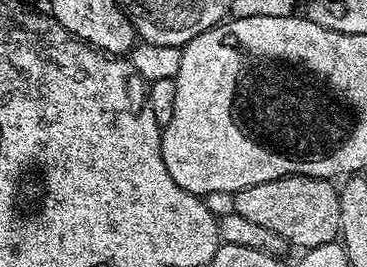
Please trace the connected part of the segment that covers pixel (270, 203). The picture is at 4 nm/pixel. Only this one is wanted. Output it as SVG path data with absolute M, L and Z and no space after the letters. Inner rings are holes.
M285 177L272 179L268 183L256 183L252 187L244 187L234 194L234 212L244 215L251 223L265 227L268 231L276 231L291 246L299 245L299 250L315 249L324 243L335 240L339 236L340 199L338 189L333 180L324 177Z

